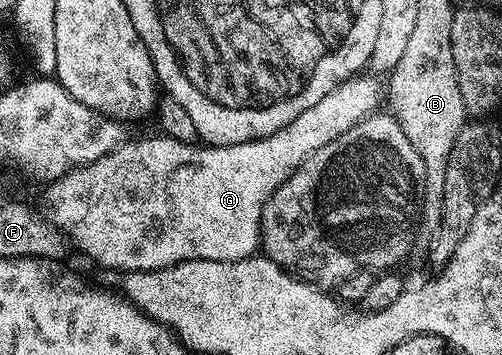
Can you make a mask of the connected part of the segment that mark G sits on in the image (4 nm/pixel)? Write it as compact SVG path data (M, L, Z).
M355 76L349 78L347 82L341 82L336 89L328 92L328 96L324 96L324 100L320 100L317 104L312 104L312 108L308 108L308 112L300 112L300 116L296 116L296 120L292 120L292 124L288 124L284 128L272 132L272 136L268 136L267 138L257 138L251 142L232 144L231 146L211 146L209 144L189 146L188 144L180 144L180 140L172 140L165 136L157 136L158 138L138 138L135 142L123 140L104 156L92 160L86 166L75 166L73 169L66 171L66 173L59 175L55 182L49 183L45 187L47 196L54 198L54 218L52 217L52 225L55 230L65 235L71 247L74 245L80 253L87 254L92 261L99 262L100 265L107 266L110 270L122 270L121 272L129 272L131 270L163 270L169 266L175 266L188 260L239 262L241 258L251 257L260 246L261 210L263 203L269 198L271 191L307 155L311 154L313 150L327 143L328 140L335 139L336 136L347 131L348 128L361 121L366 115L373 114L379 109L380 86L378 90L377 84L373 82L373 80L375 81L373 77L370 77L371 79L362 77Z

